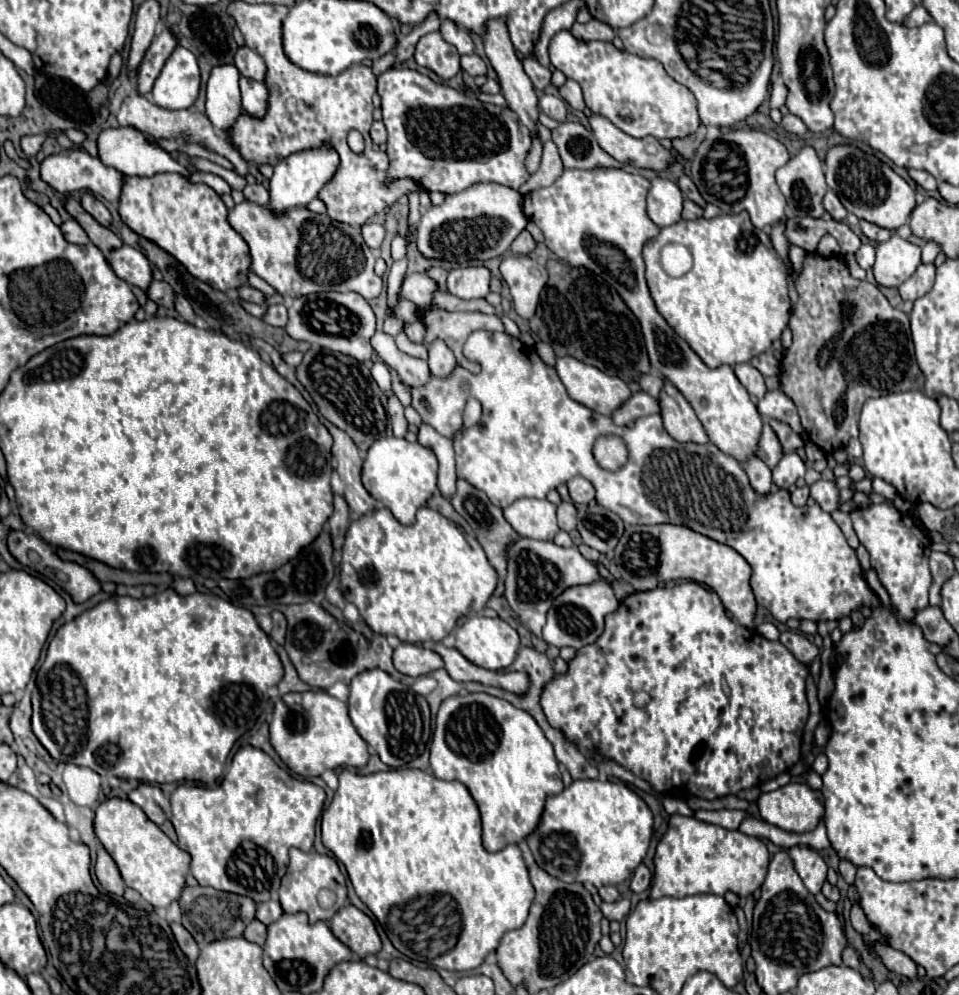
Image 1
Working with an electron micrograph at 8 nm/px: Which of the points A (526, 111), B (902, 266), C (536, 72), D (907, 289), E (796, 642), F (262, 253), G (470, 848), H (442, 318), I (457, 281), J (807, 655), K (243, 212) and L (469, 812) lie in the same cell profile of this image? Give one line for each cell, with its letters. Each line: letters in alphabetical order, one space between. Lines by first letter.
A
B
C
D
E J
F K
G L
H
I

